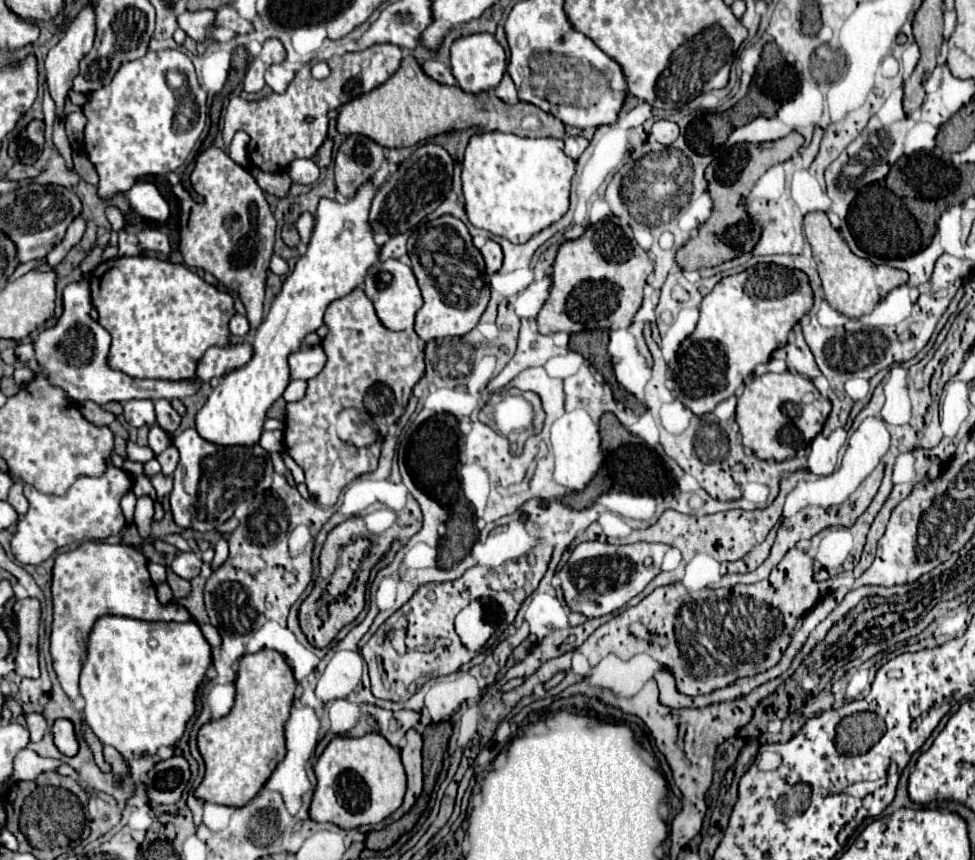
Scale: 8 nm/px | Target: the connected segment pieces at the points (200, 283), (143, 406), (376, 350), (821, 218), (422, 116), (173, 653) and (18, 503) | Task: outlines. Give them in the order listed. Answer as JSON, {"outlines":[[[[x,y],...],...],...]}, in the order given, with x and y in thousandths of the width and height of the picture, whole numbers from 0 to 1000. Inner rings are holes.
{"outlines":[[[[153,298],[116,300],[104,305],[93,316],[93,347],[102,363],[102,377],[116,391],[112,426],[124,430],[134,440],[163,440],[163,442],[188,442],[198,440],[202,421],[214,402],[233,402],[235,372],[241,365],[239,347],[233,340],[212,330],[200,316],[188,307],[167,305]]],[[[130,465],[126,470],[126,484],[134,495],[149,495],[159,493],[159,474],[157,465]]],[[[370,335],[344,349],[333,363],[333,377],[337,381],[331,395],[335,423],[317,442],[313,463],[294,470],[290,514],[298,533],[311,544],[313,563],[321,581],[339,591],[360,558],[387,544],[391,526],[391,516],[376,521],[354,516],[344,502],[346,481],[364,472],[376,477],[391,502],[397,500],[415,479],[424,449],[436,435],[436,419],[428,400],[430,391],[424,384],[399,386],[387,372],[385,358]]],[[[830,247],[824,258],[826,258],[828,281],[832,284],[834,300],[838,305],[838,316],[840,316],[840,323],[844,330],[846,349],[858,363],[863,363],[871,370],[881,370],[885,365],[891,365],[910,340],[914,340],[916,335],[930,328],[932,321],[926,314],[920,314],[914,309],[895,309],[891,302],[875,298],[875,293],[871,293],[871,286],[867,284],[867,279],[863,279],[861,270],[852,263],[846,247]]],[[[413,58],[413,70],[409,81],[381,107],[374,107],[352,121],[344,149],[354,158],[358,156],[378,158],[381,163],[385,163],[395,172],[426,170],[442,158],[471,149],[481,149],[481,147],[493,147],[495,151],[514,151],[530,158],[543,158],[543,151],[534,147],[536,135],[541,135],[536,130],[536,119],[518,121],[506,107],[502,107],[506,128],[491,128],[487,123],[489,114],[491,112],[483,107],[475,107],[471,100],[458,100],[446,95],[434,84],[426,65],[419,58]]],[[[104,716],[93,730],[91,749],[89,749],[89,765],[87,765],[85,779],[83,779],[83,800],[81,802],[83,802],[83,809],[87,814],[87,823],[85,823],[87,840],[91,842],[91,847],[97,851],[97,856],[106,865],[116,867],[128,884],[145,881],[149,877],[159,877],[163,872],[163,867],[179,867],[190,851],[192,837],[200,828],[200,807],[202,807],[204,795],[210,788],[214,772],[216,772],[216,751],[208,742],[208,737],[200,723],[190,723],[190,726],[186,726],[186,723],[151,723],[151,721],[138,721],[132,716]]],[[[15,560],[15,563],[11,565],[7,584],[17,593],[17,598],[19,598],[19,600],[24,600],[24,598],[28,595],[30,584],[28,584],[28,579],[24,577],[24,563],[22,563],[22,560]]]]}

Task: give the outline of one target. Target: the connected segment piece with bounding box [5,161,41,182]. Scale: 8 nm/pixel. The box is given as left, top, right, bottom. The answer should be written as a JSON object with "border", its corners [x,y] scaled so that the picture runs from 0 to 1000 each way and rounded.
{"border":[[[17,187],[13,191],[11,198],[7,198],[5,202],[5,209],[11,209],[11,212],[22,212],[22,209],[28,209],[28,207],[36,207],[42,198],[34,195],[34,193],[26,193],[23,188]]]}

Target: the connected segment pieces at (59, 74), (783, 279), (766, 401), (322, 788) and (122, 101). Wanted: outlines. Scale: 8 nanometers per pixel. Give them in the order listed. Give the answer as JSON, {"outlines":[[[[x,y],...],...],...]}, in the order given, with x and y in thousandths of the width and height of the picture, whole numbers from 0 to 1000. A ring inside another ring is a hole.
{"outlines":[[[[91,5],[87,7],[79,19],[77,23],[71,28],[69,37],[65,40],[65,44],[50,58],[48,63],[48,70],[46,70],[46,81],[48,81],[48,98],[50,98],[50,105],[52,105],[52,112],[58,121],[58,130],[63,133],[65,128],[65,119],[69,114],[69,107],[73,105],[75,100],[75,91],[79,88],[81,84],[81,72],[83,67],[95,56],[95,49],[97,49],[97,37],[99,37],[99,30],[97,30],[97,5]]],[[[776,307],[760,319],[739,323],[719,351],[719,367],[715,381],[711,384],[709,391],[705,391],[698,398],[694,407],[694,423],[696,423],[694,449],[703,460],[701,470],[715,484],[731,479],[737,467],[754,458],[764,437],[772,435],[772,430],[778,423],[787,423],[795,405],[807,400],[807,388],[822,372],[822,367],[832,360],[832,356],[834,356],[834,342],[830,323],[819,314],[805,314],[803,309],[797,307]]],[[[785,433],[772,437],[756,463],[756,493],[762,507],[762,519],[770,521],[783,535],[803,537],[828,521],[838,507],[852,479],[852,467],[844,463],[832,442],[811,433]]],[[[387,851],[368,858],[344,856],[321,891],[325,916],[317,940],[319,953],[339,956],[360,965],[372,958],[389,958],[401,949],[415,926],[415,895],[409,874]]],[[[184,58],[151,60],[143,70],[124,74],[114,98],[95,107],[85,123],[89,135],[87,177],[102,202],[102,228],[112,233],[116,226],[128,223],[147,205],[161,205],[182,198],[198,174],[212,137],[212,107],[206,105],[196,70]]]]}

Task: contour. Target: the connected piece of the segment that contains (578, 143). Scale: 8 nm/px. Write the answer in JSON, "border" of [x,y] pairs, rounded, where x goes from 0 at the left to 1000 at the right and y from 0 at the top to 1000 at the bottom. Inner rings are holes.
{"border":[[[582,158],[579,160],[579,179],[588,186],[592,186],[596,181],[596,177],[602,172],[604,163],[600,158]]]}

